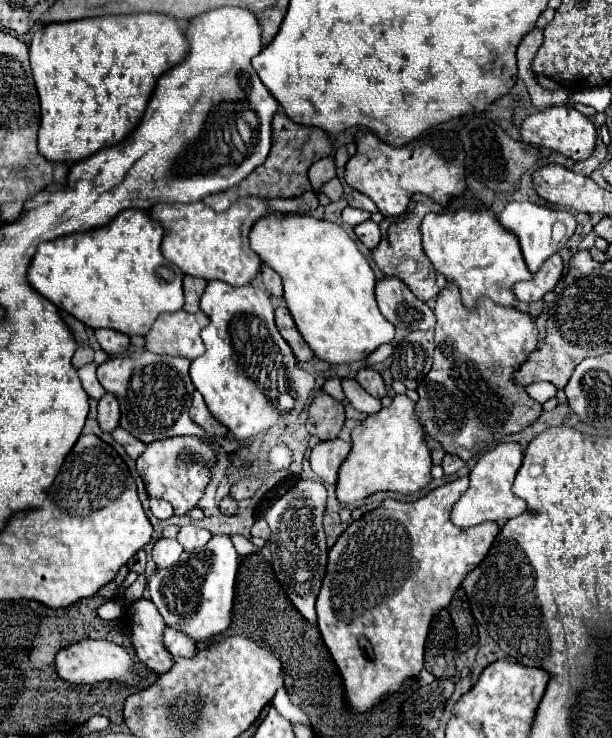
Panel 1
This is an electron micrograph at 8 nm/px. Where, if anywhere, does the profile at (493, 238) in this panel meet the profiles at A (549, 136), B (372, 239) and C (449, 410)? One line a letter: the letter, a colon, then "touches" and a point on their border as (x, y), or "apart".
A: apart
B: apart
C: touches (479, 302)

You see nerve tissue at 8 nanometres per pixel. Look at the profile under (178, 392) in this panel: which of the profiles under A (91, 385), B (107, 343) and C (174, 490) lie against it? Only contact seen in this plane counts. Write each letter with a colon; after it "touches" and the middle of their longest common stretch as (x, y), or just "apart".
A: touches (99, 380)
B: touches (118, 354)
C: touches (172, 437)

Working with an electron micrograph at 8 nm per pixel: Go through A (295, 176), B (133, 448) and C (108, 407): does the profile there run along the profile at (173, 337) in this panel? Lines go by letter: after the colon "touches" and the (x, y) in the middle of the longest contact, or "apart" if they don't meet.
A: apart
B: apart
C: apart

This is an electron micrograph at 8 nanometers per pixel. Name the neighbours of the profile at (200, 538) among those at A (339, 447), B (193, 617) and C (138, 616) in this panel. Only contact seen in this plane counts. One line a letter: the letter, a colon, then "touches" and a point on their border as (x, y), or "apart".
A: apart
B: touches (200, 547)
C: apart

